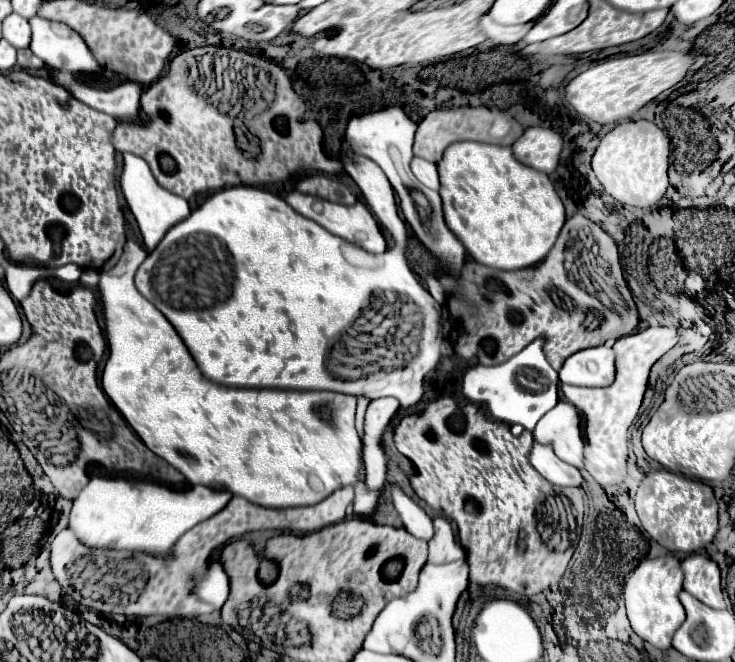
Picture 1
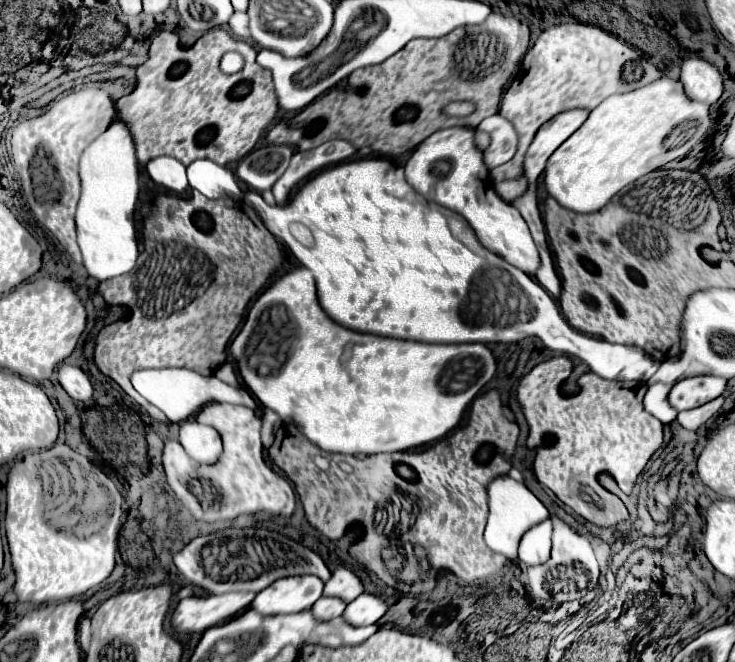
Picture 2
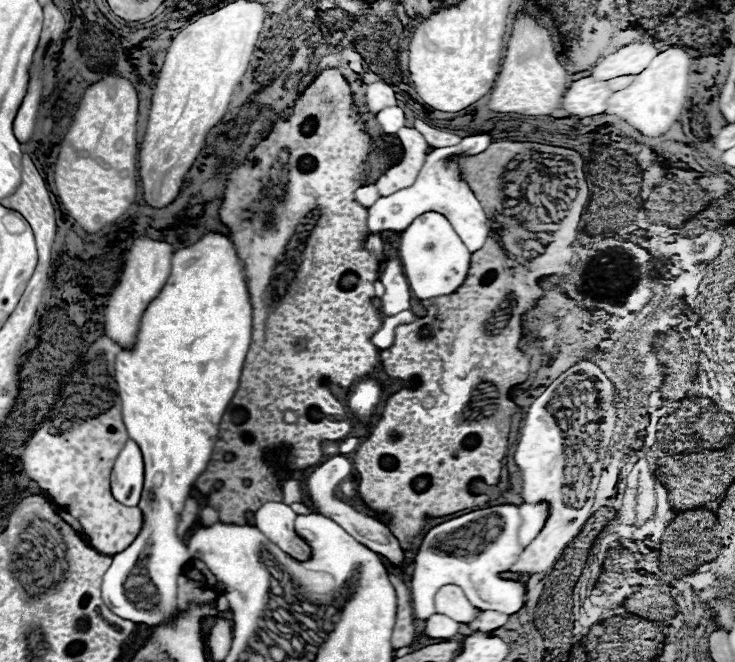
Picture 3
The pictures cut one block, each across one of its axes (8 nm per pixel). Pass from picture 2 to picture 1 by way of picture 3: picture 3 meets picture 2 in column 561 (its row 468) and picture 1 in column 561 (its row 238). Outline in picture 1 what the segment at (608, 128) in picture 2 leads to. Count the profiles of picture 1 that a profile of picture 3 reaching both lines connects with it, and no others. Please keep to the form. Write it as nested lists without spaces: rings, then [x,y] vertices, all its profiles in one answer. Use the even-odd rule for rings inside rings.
[[[482,142],[452,144],[438,172],[446,224],[476,262],[496,270],[520,270],[544,260],[566,222],[550,176],[518,162],[512,148]]]

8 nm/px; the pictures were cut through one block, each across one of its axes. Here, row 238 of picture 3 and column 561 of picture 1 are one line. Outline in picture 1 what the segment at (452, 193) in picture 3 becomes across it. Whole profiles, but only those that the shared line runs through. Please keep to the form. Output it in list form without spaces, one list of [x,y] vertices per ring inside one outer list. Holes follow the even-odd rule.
[[[534,441],[530,452],[530,462],[552,484],[582,486],[580,470],[566,464],[566,462],[562,462],[562,460],[558,460],[550,446],[544,446]]]

